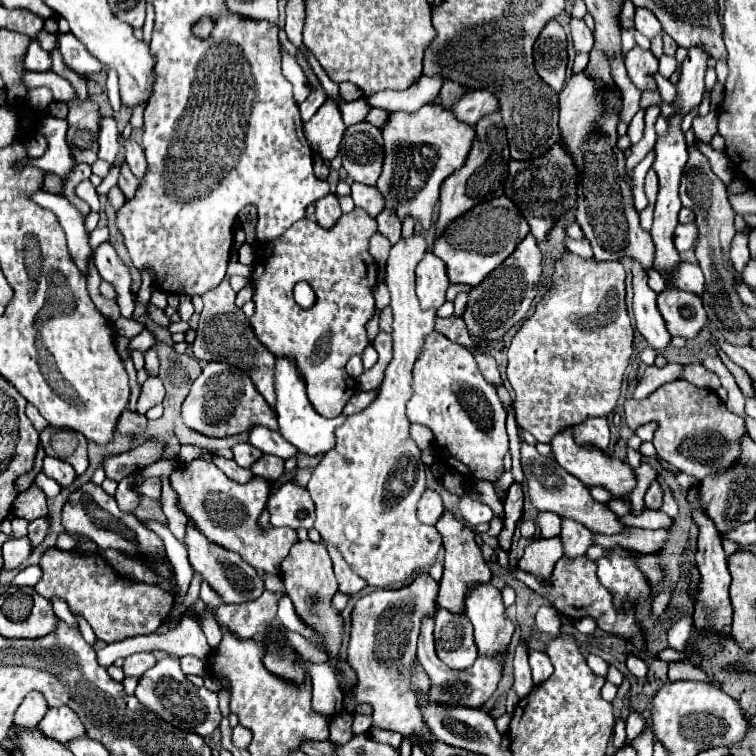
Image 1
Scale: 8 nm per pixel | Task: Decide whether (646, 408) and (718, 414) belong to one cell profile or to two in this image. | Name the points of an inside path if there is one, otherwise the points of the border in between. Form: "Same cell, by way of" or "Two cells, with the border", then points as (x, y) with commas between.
Same cell, by way of (682, 401)

